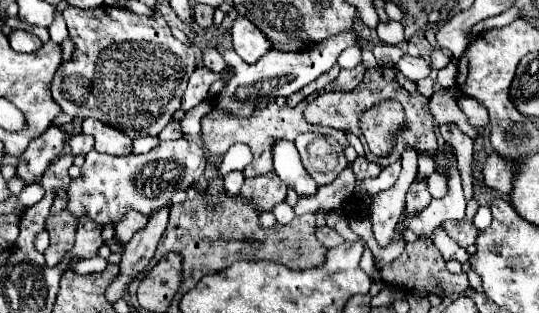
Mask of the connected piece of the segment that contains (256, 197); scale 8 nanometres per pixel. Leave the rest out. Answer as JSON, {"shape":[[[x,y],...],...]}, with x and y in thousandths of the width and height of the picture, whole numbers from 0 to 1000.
{"shape":[[[495,553],[488,565],[473,565],[458,578],[466,591],[466,655],[477,681],[506,674],[506,661],[521,642],[529,642],[532,591],[518,578],[514,553]]]}

